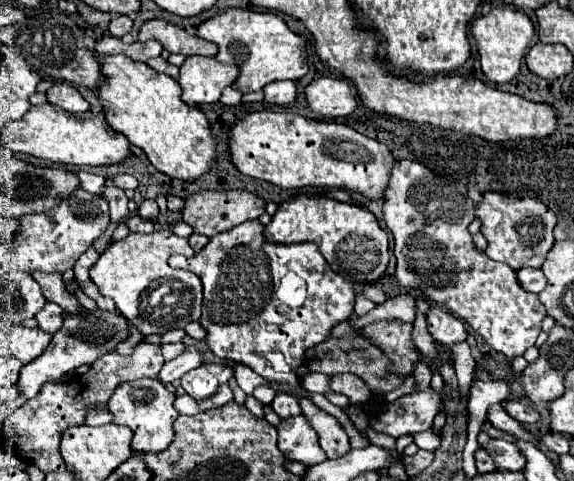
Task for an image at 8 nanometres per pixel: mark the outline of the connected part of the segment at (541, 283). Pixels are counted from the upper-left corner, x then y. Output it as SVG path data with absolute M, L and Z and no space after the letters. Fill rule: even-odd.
M524 267L524 269L516 271L516 277L518 277L518 283L522 285L522 289L526 289L530 293L536 293L536 295L546 287L546 277L540 269Z

